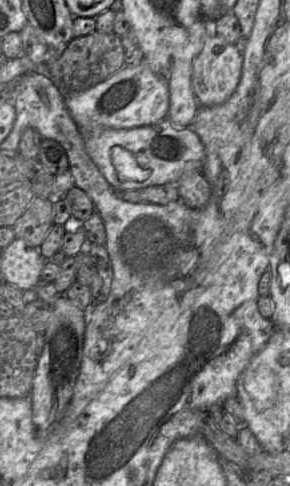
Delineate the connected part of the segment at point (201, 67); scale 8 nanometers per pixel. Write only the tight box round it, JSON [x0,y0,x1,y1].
[191,34,243,106]

